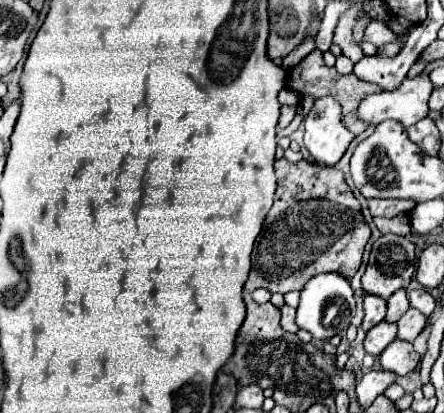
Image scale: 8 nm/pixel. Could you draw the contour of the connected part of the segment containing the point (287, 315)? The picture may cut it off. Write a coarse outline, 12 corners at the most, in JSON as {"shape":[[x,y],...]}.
{"shape":[[284,305],[280,309],[282,329],[296,333],[298,325],[294,323],[296,309]]}

